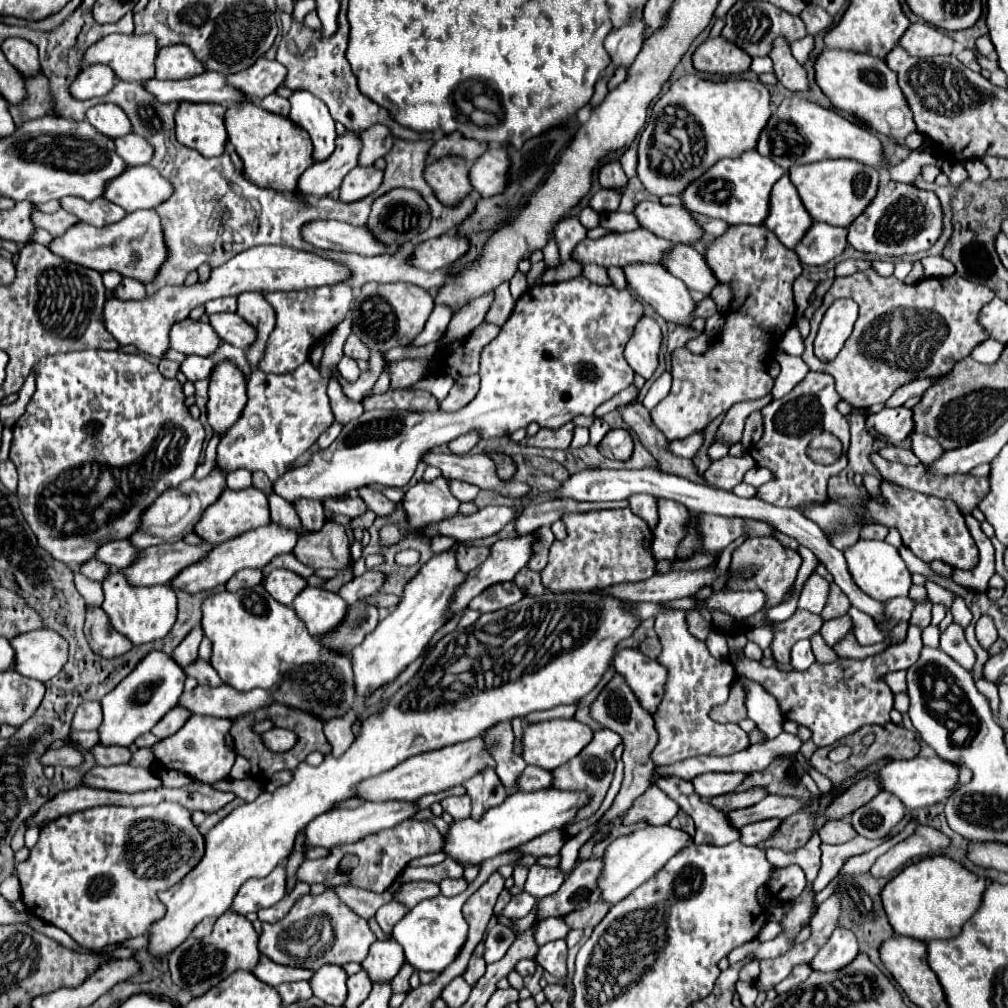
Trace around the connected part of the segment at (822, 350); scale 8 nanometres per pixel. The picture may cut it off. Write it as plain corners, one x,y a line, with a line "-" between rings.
839,299
827,309
815,337
815,353
821,361
831,361
843,349
855,321
857,305
851,299

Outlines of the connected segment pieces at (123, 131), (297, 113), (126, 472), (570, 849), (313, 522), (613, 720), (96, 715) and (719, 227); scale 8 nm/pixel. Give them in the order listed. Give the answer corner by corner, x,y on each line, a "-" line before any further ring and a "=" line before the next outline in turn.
99,103
87,111
87,121
103,135
115,139
131,133
129,117
115,103
=
295,91
291,95
291,115
301,129
305,129
313,143
313,161
325,161
335,151
335,121
329,115
327,105
309,91
=
85,349
85,351
71,351
71,353
61,353
61,355
49,355
43,357
43,361
37,361
33,365
35,373
35,383
37,389
25,409
25,413
17,419
13,425
13,445
9,459
15,463
19,471
19,487
17,487
17,497
21,503
21,511
29,527
33,529
39,545
49,551
55,559
67,563
67,565
83,565
85,561
95,557
95,549
103,545
103,541
113,541
113,539
129,539
135,529
139,529
139,517
163,489
171,489
175,485
181,485
187,477
193,477
201,453
201,445
205,439
203,425
197,423
187,405
185,405
185,395
181,391
181,383
177,379
165,379
155,365
145,361
141,355
129,355
121,351
101,351
101,349
=
587,827
585,831
581,831
577,837
569,839
569,841
563,845
563,849
561,849
561,865
559,865
561,871
569,873
569,871
573,869
573,865
575,865
575,861
577,861
577,855
579,855
579,849
581,849
583,843
591,837
591,831
593,831
593,829
=
301,499
301,501
295,501
295,509
301,519
303,531
319,531
325,525
325,509
321,501
=
619,673
611,679
611,683
601,691
601,695
597,697
597,701
591,705
591,717
595,721
599,721
601,725
605,725
607,729
619,733
623,737
623,747
625,747
623,757
621,757
623,763
625,763
625,777
623,777
621,789
619,789
619,793
615,797
613,805
605,811
605,815
599,819
599,823
597,823
595,831
593,831
593,837
597,833
603,833
607,837
609,833
605,831
605,827
611,821
615,821
617,817
621,817
631,807
631,803
639,795
643,795
643,791
651,785
651,777
653,777
653,769
655,769
655,763
651,761
651,751
657,745
657,731
655,731
651,715
639,705
639,701
635,699
633,691
627,687
625,679
=
85,701
79,705
73,717
73,729
79,731
93,731
101,725
101,703
99,701
=
693,215
701,225
703,229
707,231
707,241
715,241
717,237
721,237
723,233
727,233
727,225
725,221
719,221
719,219
707,219
707,217
701,217
701,215

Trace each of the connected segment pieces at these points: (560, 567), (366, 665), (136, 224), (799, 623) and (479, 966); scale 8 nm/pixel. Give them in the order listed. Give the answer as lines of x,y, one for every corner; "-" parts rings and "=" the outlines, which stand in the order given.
631,509
615,511
587,511
587,513
567,513
561,517
567,527
567,537
553,541
549,551
549,563
539,573
541,583
549,591
597,591
619,583
637,583
655,575
655,557
651,553
653,533
643,519
631,513
=
443,551
421,567
421,571
405,585
405,593
397,609
381,619
379,625
365,637
365,641
353,649
351,663
355,697
363,701
371,699
379,687
397,679
399,673
403,673
423,653
435,631
443,627
445,611
451,603
455,587
461,585
463,579
465,573
457,569
453,551
=
135,211
125,215
119,223
105,225
105,227
91,227
87,223
73,225
63,237
55,237
49,245
53,253
59,257
83,265
87,269
103,271
117,271
123,277
131,277
147,285
147,281
155,279
159,273
159,265
167,261
167,245
163,241
163,227
159,217
153,211
=
795,611
795,615
789,621
775,623
775,639
771,643
773,657
777,663
787,665
791,661
791,645
795,645
799,639
809,639
811,635
819,633
823,625
823,619
813,613
=
479,943
469,959
469,965
467,965
467,971
463,973
463,979
467,979
467,983
471,987
475,987
475,983
479,981
479,977
483,977
485,973
485,961
483,961
483,943

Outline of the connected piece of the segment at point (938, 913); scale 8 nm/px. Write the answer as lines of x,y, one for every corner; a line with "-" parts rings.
933,855
903,867
881,891
881,901
897,935
915,937
919,941
949,939
955,937
963,923
977,911
983,889
983,877
977,877
947,855

